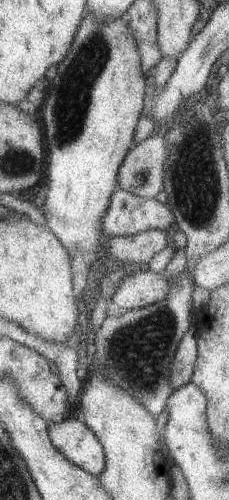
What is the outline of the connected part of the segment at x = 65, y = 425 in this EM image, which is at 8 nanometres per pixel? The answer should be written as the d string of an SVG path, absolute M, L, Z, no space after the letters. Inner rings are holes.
M65 418L48 427L51 445L68 461L88 474L99 477L104 468L104 454L97 438L83 423Z

